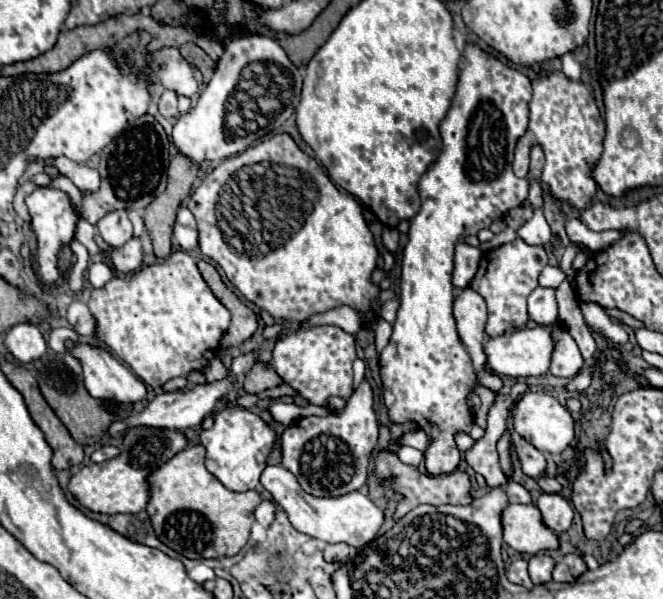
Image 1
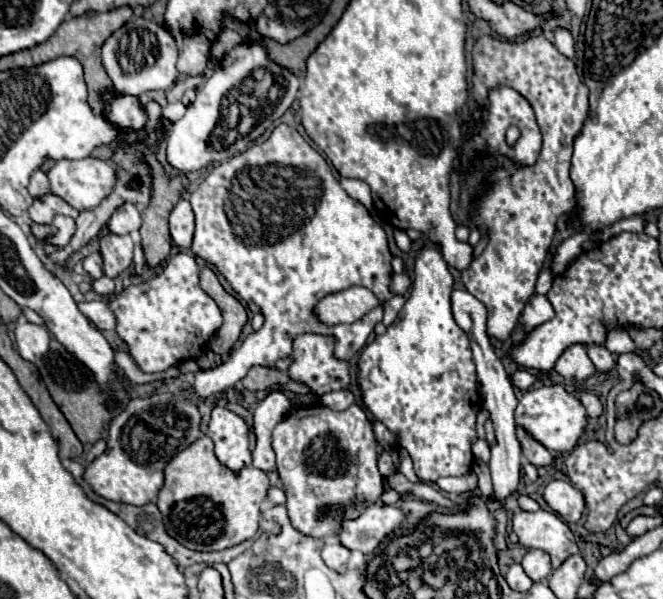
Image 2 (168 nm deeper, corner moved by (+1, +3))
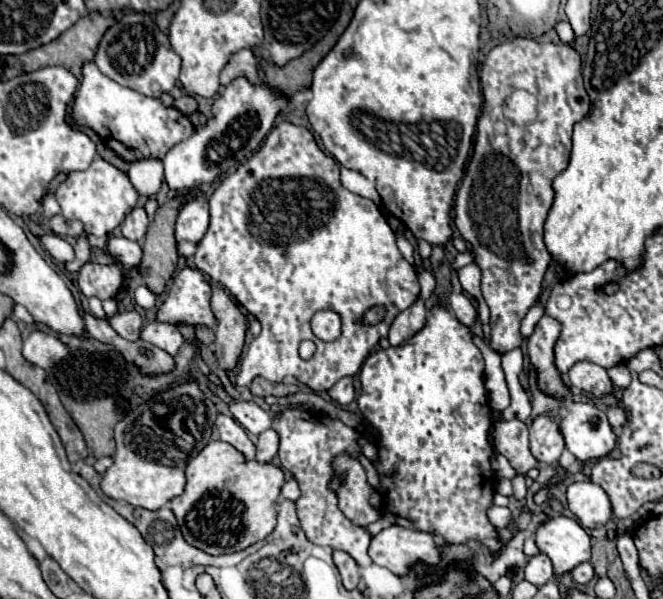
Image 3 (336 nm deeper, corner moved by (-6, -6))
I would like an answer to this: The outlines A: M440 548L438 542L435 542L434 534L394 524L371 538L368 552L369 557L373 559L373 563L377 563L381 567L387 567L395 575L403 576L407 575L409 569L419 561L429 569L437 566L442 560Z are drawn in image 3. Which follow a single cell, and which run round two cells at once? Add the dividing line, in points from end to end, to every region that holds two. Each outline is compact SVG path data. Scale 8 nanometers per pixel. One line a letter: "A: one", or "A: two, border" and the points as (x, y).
A: one

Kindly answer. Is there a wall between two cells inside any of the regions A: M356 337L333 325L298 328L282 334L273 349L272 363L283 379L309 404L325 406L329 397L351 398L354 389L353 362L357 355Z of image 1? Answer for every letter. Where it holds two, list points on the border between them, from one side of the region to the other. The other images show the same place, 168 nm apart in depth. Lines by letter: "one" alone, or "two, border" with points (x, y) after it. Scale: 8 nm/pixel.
A: one

